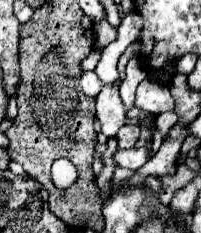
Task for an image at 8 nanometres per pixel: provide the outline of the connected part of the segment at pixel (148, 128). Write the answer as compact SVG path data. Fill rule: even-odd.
M149 114L147 120L141 120L141 122L139 122L141 132L139 140L134 146L135 148L140 148L146 144L150 134L155 130L155 120L157 120L157 116L155 116L155 114Z

